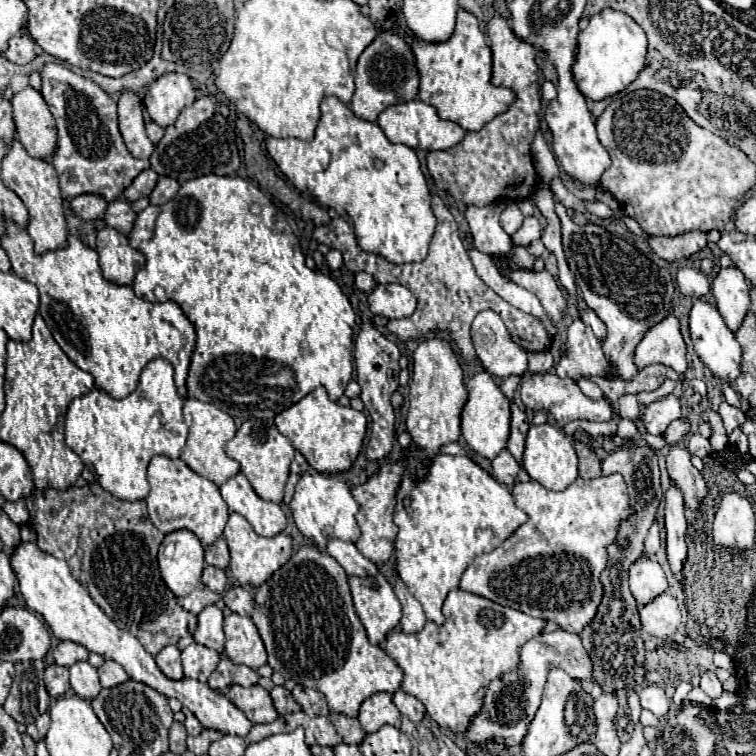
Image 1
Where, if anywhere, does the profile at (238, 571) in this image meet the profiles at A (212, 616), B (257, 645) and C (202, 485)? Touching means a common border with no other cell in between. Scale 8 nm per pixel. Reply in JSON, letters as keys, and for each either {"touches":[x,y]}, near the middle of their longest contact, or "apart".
{"A":"apart","B":"apart","C":{"touches":[225,524]}}

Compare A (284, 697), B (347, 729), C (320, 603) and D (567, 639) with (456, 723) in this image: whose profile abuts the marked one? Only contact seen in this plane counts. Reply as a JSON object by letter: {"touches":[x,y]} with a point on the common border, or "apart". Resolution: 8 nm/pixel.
{"A":"apart","B":"apart","C":{"touches":[396,664]},"D":{"touches":[501,676]}}

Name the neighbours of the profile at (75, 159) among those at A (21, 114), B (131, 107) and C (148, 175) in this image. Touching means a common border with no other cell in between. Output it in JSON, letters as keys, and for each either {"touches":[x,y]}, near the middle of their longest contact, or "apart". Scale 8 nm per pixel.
{"A":{"touches":[54,122]},"B":{"touches":[122,137]},"C":{"touches":[133,180]}}

